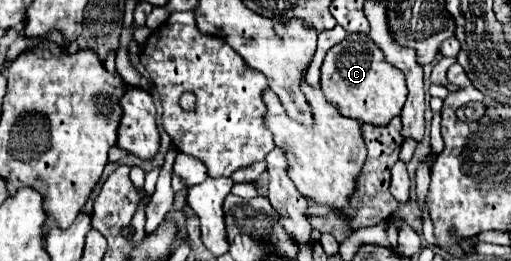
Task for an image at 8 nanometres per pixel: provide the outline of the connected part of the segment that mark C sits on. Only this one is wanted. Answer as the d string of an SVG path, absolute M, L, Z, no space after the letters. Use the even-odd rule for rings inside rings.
M348 34L340 44L332 46L322 64L322 92L344 116L368 124L386 124L394 114L402 112L406 102L406 84L398 68L390 66L382 50L368 34Z

